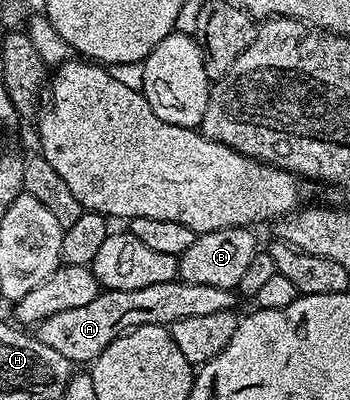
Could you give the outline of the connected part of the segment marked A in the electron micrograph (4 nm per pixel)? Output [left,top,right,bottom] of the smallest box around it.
[36,281,236,365]

